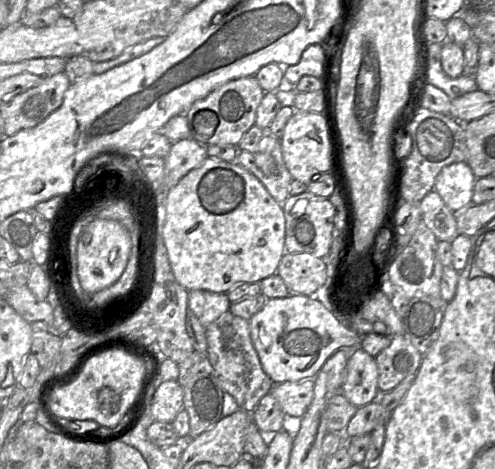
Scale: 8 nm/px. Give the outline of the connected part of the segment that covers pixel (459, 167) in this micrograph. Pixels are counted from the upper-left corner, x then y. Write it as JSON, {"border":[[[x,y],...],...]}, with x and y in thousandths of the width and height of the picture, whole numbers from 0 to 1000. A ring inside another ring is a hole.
{"border":[[[921,345],[893,358],[877,405],[913,452],[931,452],[954,435],[962,377],[943,345]]]}

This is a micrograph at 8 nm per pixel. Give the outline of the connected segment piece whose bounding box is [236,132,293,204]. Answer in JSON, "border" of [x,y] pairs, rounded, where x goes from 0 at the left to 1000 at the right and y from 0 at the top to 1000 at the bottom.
{"border":[[[535,281],[519,320],[483,320],[477,343],[533,394],[558,431],[572,435],[584,420],[592,380],[574,348],[566,296]]]}

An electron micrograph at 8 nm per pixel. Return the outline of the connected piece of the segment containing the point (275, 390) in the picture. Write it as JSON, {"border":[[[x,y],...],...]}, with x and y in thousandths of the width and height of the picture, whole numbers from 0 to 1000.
{"border":[[[636,806],[554,819],[543,834],[586,893],[608,893],[634,846]]]}

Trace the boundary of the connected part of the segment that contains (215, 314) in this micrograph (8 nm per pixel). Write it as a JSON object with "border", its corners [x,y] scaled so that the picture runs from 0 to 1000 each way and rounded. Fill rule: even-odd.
{"border":[[[416,618],[382,620],[380,659],[398,674],[410,695],[420,695],[463,663],[465,650],[459,625]]]}

